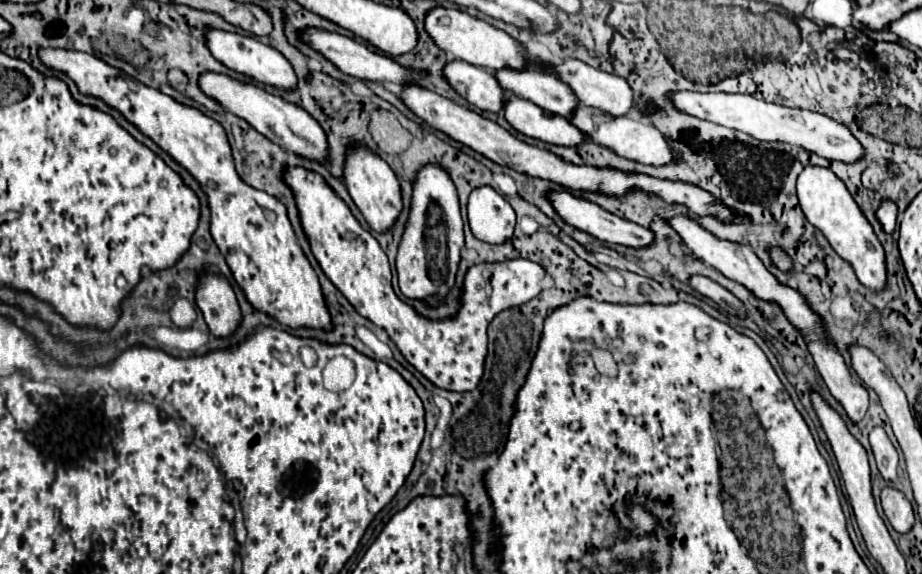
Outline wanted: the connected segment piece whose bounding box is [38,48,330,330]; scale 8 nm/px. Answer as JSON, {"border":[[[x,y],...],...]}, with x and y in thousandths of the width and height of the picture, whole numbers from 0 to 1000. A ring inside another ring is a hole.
{"border":[[[43,84],[41,101],[50,118],[76,132],[89,164],[108,171],[119,188],[128,192],[141,216],[167,244],[171,258],[213,310],[226,345],[228,408],[243,443],[258,498],[278,540],[293,547],[315,571],[358,571],[358,547],[351,530],[345,481],[328,432],[321,425],[308,355],[262,317],[254,293],[245,230],[234,209],[143,139],[100,94],[67,84]]]}

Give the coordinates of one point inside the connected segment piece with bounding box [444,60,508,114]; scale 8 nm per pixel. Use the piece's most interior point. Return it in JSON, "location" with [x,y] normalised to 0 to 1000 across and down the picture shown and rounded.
{"location":[520,150]}

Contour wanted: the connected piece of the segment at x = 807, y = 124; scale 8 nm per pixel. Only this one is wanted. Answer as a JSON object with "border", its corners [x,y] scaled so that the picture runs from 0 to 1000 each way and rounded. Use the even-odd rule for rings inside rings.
{"border":[[[733,160],[727,164],[733,188],[738,188],[744,199],[803,226],[807,233],[813,233],[822,244],[831,247],[855,247],[861,254],[868,254],[876,265],[883,265],[898,279],[911,279],[911,282],[931,282],[937,275],[937,254],[926,240],[926,233],[920,226],[918,216],[907,213],[894,199],[868,192],[868,188],[852,188],[835,178],[820,174],[816,167],[805,164],[785,164],[785,160],[770,160],[770,164],[757,164],[757,160]]]}

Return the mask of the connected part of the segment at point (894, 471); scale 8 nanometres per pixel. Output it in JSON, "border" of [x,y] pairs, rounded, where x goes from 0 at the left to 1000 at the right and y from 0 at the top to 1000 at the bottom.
{"border":[[[950,742],[944,753],[944,774],[946,774],[946,787],[950,794],[950,808],[952,808],[957,833],[970,840],[974,833],[974,801],[976,798],[957,742]]]}

